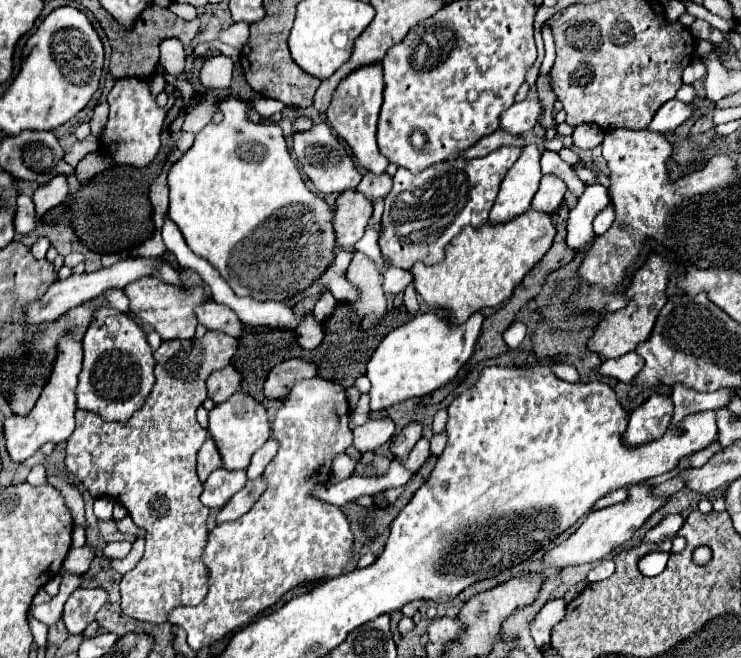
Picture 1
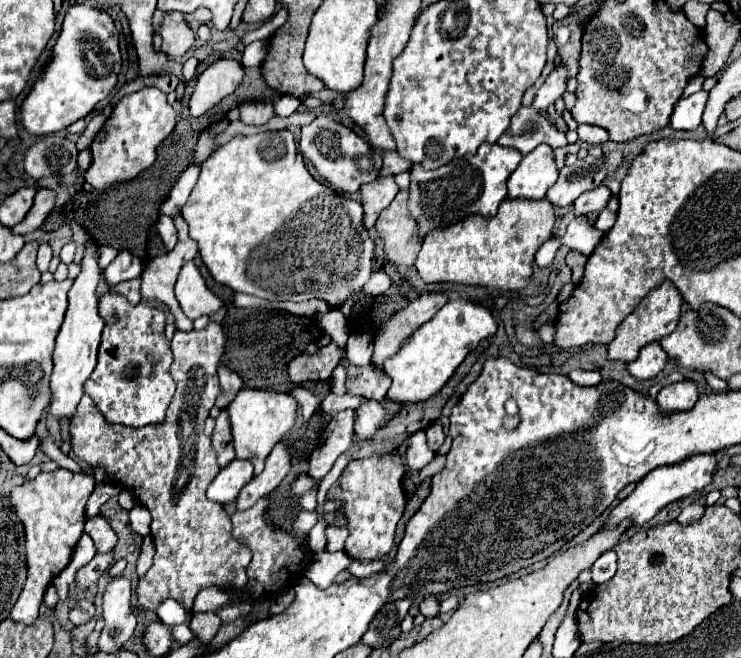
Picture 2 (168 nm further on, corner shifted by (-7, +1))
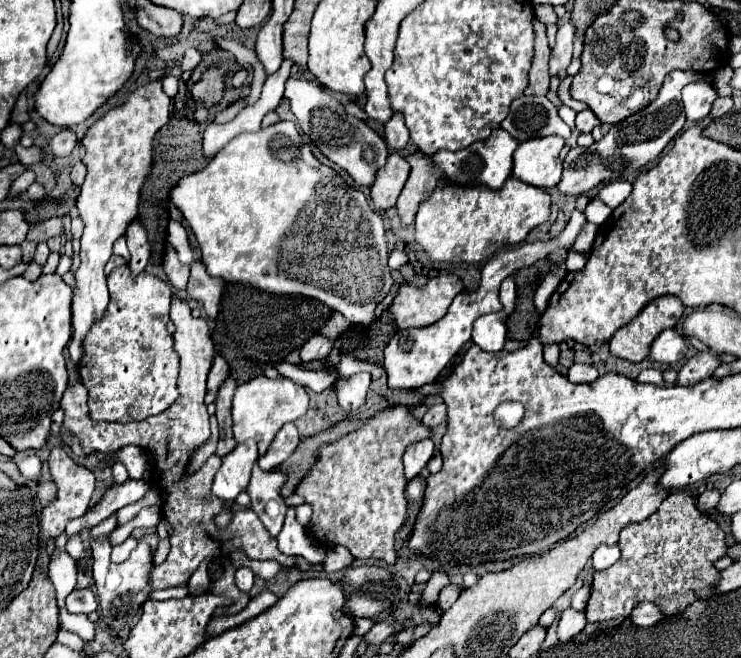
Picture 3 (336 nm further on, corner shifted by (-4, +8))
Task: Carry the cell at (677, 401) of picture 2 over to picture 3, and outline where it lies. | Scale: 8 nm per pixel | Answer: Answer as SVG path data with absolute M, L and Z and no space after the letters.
M704 351L694 355L692 359L688 359L682 369L678 371L678 379L676 385L684 385L684 387L692 387L698 381L704 381L708 377L712 377L714 369L720 365L720 361L716 359L716 353L712 351Z

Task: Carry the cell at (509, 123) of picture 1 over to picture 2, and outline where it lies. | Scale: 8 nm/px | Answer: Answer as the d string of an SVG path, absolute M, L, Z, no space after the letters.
M557 62L557 68L547 76L545 84L539 88L533 108L543 112L549 104L553 104L559 96L563 96L565 88L567 88L567 68L565 68L565 64Z

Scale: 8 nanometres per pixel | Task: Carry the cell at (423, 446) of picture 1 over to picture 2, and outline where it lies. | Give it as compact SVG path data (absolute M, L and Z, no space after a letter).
M437 420L437 422L429 424L425 432L427 432L427 444L431 446L433 452L437 452L439 446L443 444L443 440L445 440L445 434L443 434L443 426L441 426L441 422Z

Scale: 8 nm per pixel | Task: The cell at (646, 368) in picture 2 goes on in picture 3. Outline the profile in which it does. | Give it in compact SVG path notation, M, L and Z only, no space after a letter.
M666 329L662 331L654 341L652 341L652 347L650 347L650 355L648 359L650 361L656 361L656 363L666 363L666 365L674 365L678 361L682 361L688 353L688 343L686 339L674 331L674 329Z

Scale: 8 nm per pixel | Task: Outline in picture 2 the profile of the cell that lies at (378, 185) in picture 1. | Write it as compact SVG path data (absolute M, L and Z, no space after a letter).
M389 150L383 156L383 170L381 176L397 176L401 172L405 172L411 166L411 162L407 158L403 158L397 150Z

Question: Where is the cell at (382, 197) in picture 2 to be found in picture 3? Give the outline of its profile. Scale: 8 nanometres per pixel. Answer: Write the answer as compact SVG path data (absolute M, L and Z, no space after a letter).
M398 153L388 155L386 165L382 167L380 173L376 173L376 179L370 187L370 197L372 197L374 209L386 211L386 209L394 207L406 179L408 179L408 171L410 171L410 165L406 163L406 159L402 159Z

